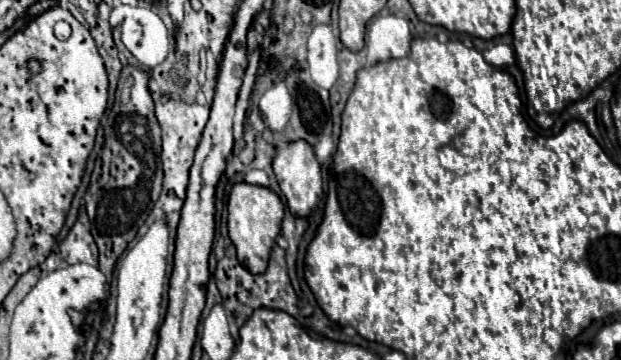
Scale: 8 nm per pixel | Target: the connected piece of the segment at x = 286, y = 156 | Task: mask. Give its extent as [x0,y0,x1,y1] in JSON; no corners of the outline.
[274,140,324,218]

